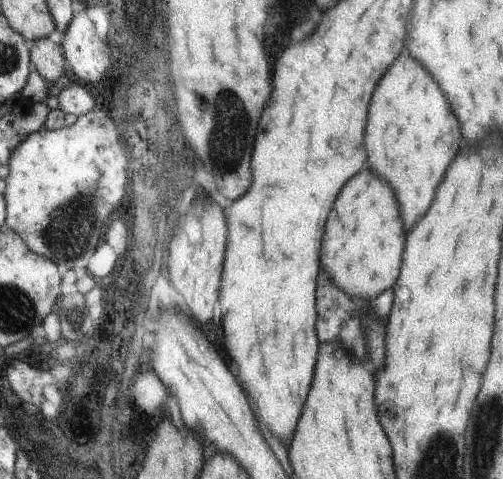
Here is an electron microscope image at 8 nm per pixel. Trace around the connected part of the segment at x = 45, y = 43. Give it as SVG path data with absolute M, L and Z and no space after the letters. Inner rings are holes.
M49 37L32 40L34 68L51 85L67 70L67 61L63 55L63 46L54 43Z

